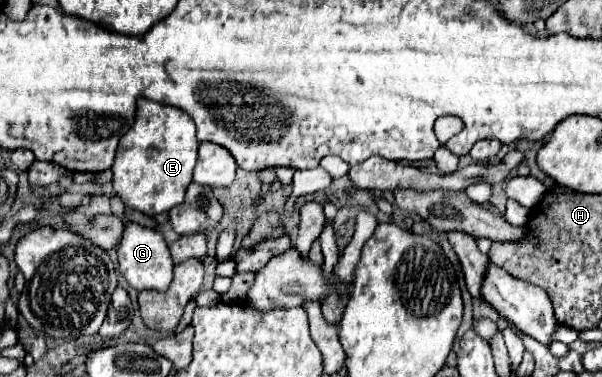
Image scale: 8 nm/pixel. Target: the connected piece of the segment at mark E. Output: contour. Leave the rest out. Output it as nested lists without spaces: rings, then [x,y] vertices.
[[[141,98],[137,104],[135,124],[119,140],[115,164],[111,168],[115,194],[125,206],[147,216],[169,212],[173,206],[183,202],[187,186],[193,182],[197,148],[195,124],[185,112]]]

